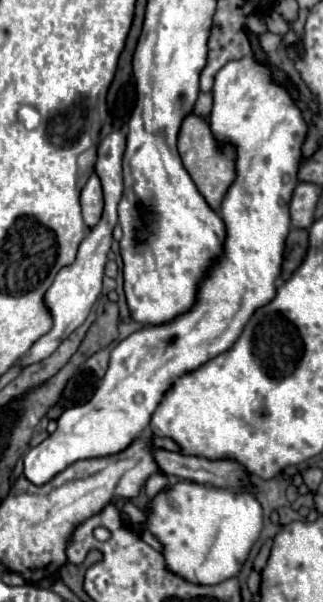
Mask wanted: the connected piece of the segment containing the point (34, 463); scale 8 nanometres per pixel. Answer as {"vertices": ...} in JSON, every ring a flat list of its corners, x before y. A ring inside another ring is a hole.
{"vertices":[[243,57,237,61,229,61,215,75,213,85,213,109,209,115,211,131,219,143,231,143,237,149,237,179,229,187,221,217,227,227,227,239,223,245,223,255,215,267,209,269,205,281,199,287,197,303,193,309,171,323,157,327,143,327,135,331,127,339,123,339,111,355,109,369,91,397,87,405,77,405,67,409,59,417,59,425,55,433,51,433,43,443,31,447,23,457,23,475,33,485,41,487,49,483,57,473,67,469,71,463,85,457,109,457,125,451,149,425,155,407,163,401,165,393,173,387,175,379,195,371,215,355,227,351,235,339,241,335,247,319,255,313,255,309,263,307,275,297,275,279,281,275,285,239,289,235,291,217,289,217,289,201,295,185,299,183,297,171,303,161,303,139,307,137,307,123,303,119,301,109,295,105,291,95,271,79,271,71,267,65,259,63,253,57]]}

